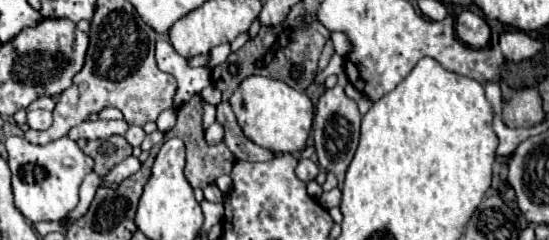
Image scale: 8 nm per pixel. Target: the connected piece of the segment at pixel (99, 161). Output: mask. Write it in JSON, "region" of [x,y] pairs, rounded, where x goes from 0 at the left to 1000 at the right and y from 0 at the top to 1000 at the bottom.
{"region":[[[206,563],[199,579],[180,579],[180,588],[144,579],[140,596],[151,621],[151,638],[173,671],[173,721],[180,738],[195,729],[213,679],[220,679],[239,646],[239,613],[220,563]]]}

